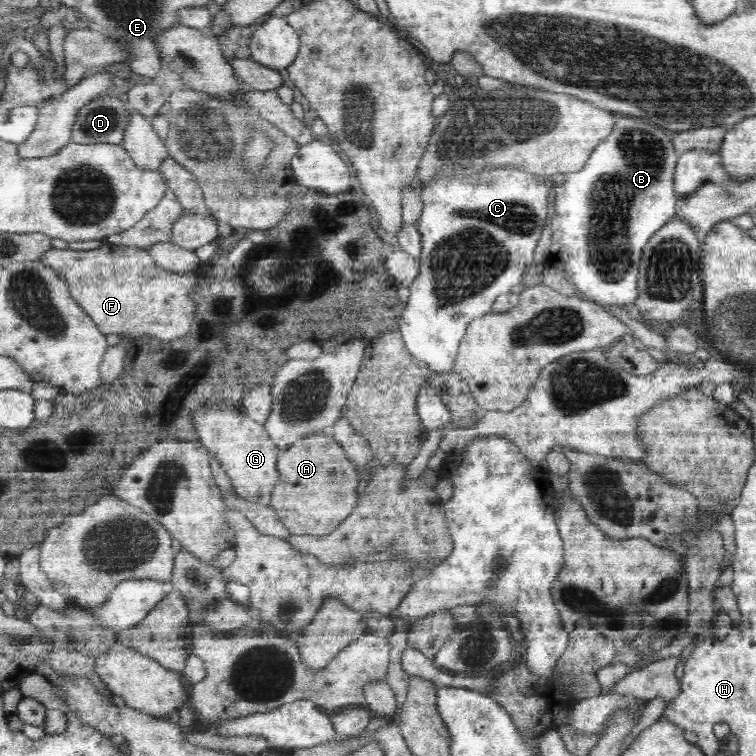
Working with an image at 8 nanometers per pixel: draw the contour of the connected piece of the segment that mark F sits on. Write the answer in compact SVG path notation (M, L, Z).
M110 243L94 250L84 251L52 247L41 256L40 261L64 277L69 284L73 299L85 308L88 316L105 335L123 335L132 341L152 338L169 342L188 334L191 329L196 307L190 296L195 284L194 273L168 272L156 264L148 251Z

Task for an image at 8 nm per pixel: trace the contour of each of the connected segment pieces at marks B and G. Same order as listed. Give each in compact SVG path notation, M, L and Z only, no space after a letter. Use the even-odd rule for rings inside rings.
M628 115L615 116L615 127L611 133L600 141L600 144L589 154L586 164L576 172L570 172L565 175L566 182L554 188L554 210L555 215L552 217L552 250L550 254L556 256L552 262L552 267L556 267L566 276L568 280L578 288L582 300L592 300L598 304L608 304L608 306L626 306L626 304L635 304L640 293L638 292L639 262L651 236L662 228L668 221L676 218L676 201L679 196L674 190L674 171L679 154L673 145L673 131L660 130L658 126L652 126L644 122L640 117L630 117Z
M206 408L206 412L198 412L197 430L201 445L211 457L216 456L230 477L237 496L269 506L272 492L280 479L277 463L282 450L274 446L265 427L236 408Z

